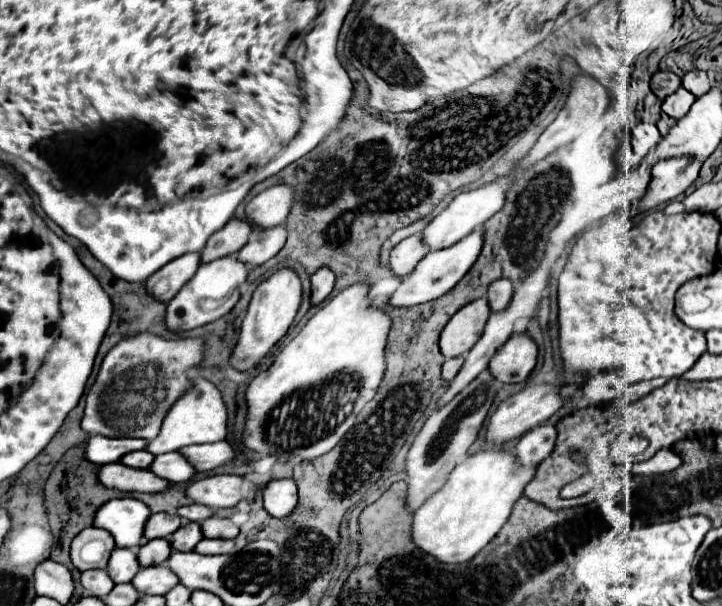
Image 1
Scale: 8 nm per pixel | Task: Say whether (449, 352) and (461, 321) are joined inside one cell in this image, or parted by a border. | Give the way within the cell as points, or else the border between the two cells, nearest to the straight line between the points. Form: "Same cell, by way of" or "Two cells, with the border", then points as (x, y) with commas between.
Same cell, by way of (450, 337)

